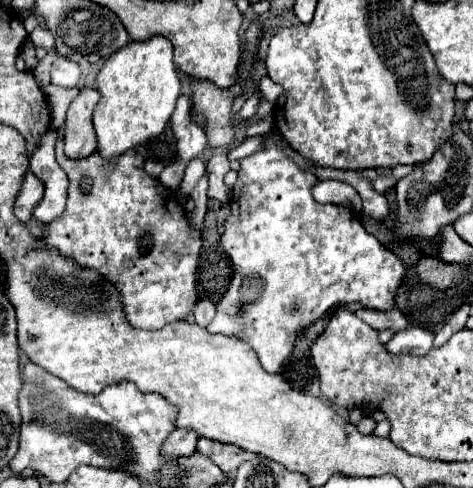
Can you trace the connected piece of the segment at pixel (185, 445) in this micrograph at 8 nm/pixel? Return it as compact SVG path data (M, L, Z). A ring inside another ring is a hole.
M173 430L163 446L161 446L161 454L163 456L187 456L189 452L195 450L195 444L197 444L197 432L189 432L189 430Z

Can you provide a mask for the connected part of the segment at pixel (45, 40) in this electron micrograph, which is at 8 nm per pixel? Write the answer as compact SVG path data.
M37 26L37 28L31 32L31 36L29 36L29 38L33 40L33 44L35 44L37 48L45 48L45 50L55 48L55 38L51 36L51 32L49 32L47 28Z

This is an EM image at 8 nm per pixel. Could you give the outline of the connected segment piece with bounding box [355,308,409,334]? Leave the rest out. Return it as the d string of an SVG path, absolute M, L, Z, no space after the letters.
M393 308L395 312L377 312L377 310L359 310L355 312L363 322L367 322L371 328L375 330L393 330L395 334L397 332L403 332L409 328L409 322L407 318L397 310Z

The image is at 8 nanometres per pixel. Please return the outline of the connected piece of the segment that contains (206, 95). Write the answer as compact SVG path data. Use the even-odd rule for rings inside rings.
M197 80L193 94L191 114L205 114L207 122L203 124L211 146L227 146L235 138L235 126L231 124L231 106L233 98L241 94L241 84L229 90L217 90L211 82Z

